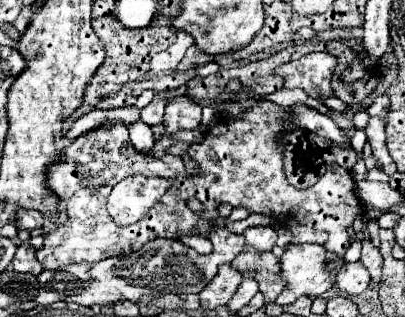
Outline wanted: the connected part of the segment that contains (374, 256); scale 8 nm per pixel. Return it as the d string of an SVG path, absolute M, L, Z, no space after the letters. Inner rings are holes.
M370 239L362 241L362 257L360 257L360 261L370 271L372 285L378 285L380 283L380 271L382 271L382 255L380 255L378 247L372 245Z

